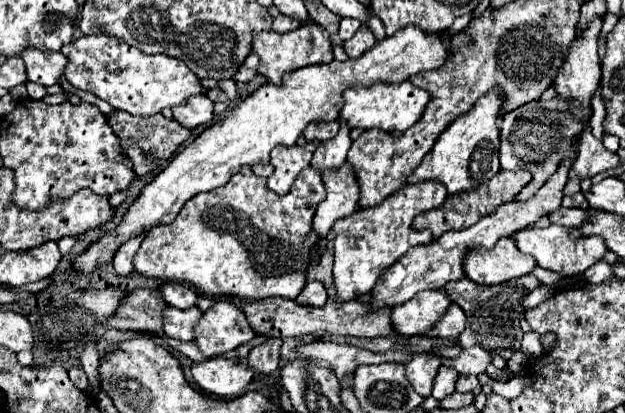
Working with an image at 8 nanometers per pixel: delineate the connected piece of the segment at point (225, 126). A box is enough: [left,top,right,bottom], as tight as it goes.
[74,25,452,271]

